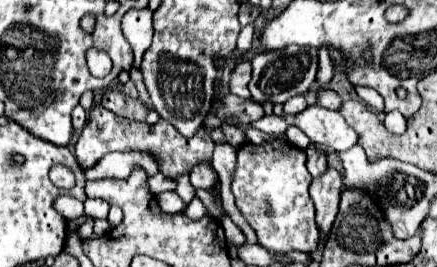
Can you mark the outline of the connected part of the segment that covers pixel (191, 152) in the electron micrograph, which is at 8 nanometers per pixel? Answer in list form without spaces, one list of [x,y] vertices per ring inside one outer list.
[[[101,104],[93,106],[89,112],[87,124],[75,144],[75,158],[83,170],[95,166],[107,152],[125,152],[125,150],[145,150],[149,154],[155,154],[159,160],[159,170],[169,176],[177,178],[183,172],[191,172],[195,164],[211,160],[215,142],[211,136],[201,128],[193,138],[181,136],[171,124],[165,120],[159,120],[157,124],[149,126],[145,122],[133,122],[133,120],[119,120],[119,116],[111,116]]]

